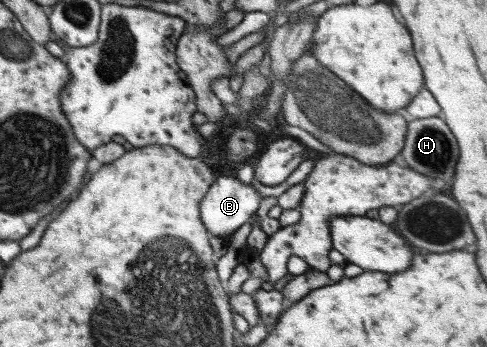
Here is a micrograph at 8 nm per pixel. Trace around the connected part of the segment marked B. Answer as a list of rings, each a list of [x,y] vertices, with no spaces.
[[[217,176],[207,189],[203,200],[199,205],[202,223],[207,232],[214,237],[224,239],[232,234],[241,225],[248,221],[252,213],[255,213],[261,197],[251,184],[241,183],[236,176]]]

